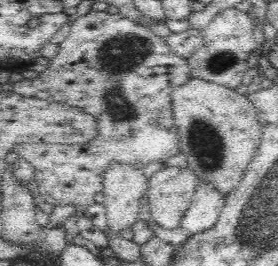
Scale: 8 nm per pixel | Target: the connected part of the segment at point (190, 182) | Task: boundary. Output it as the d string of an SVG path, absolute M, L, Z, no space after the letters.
M189 168L162 169L155 173L151 180L148 180L145 201L149 205L150 220L165 230L177 230L181 227L181 220L187 214L191 206L192 196L196 187L198 176Z

